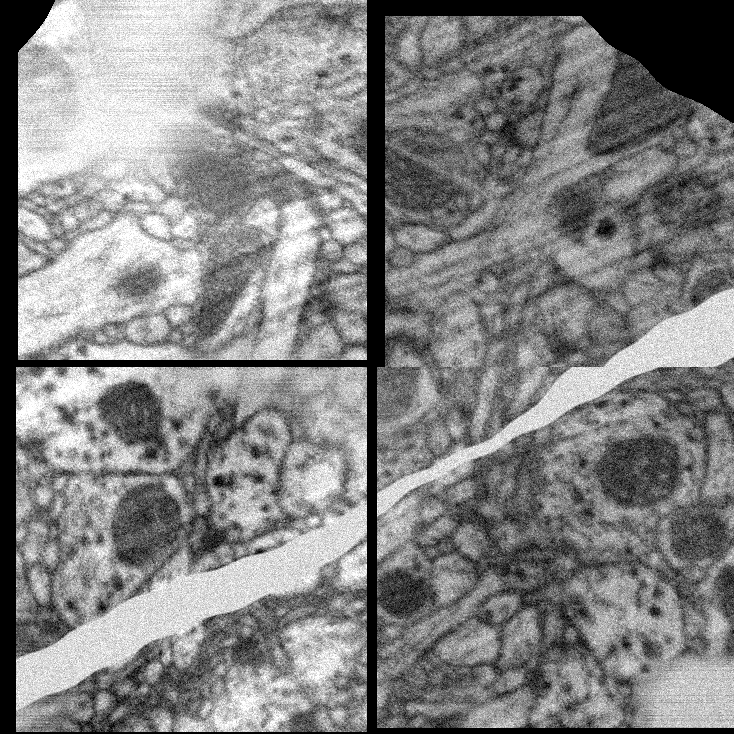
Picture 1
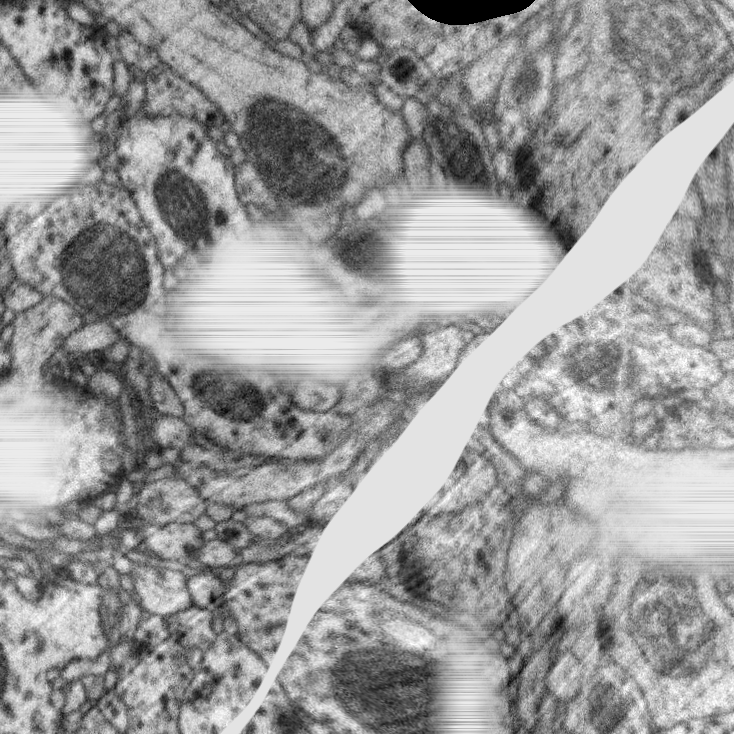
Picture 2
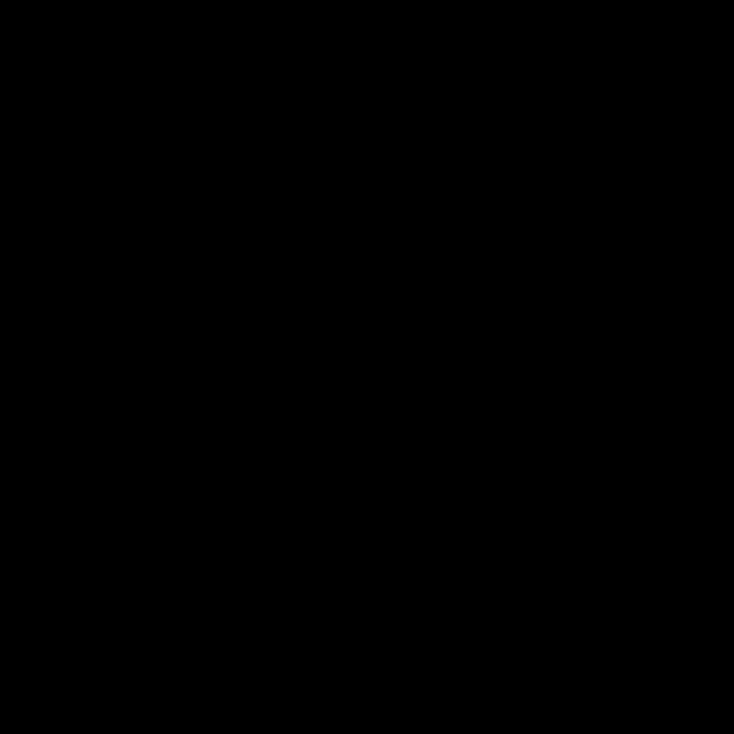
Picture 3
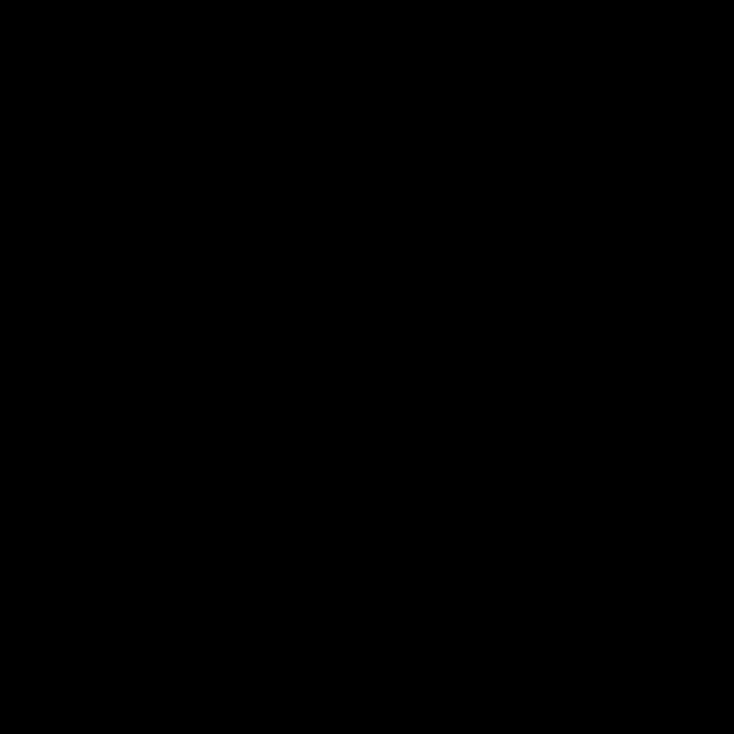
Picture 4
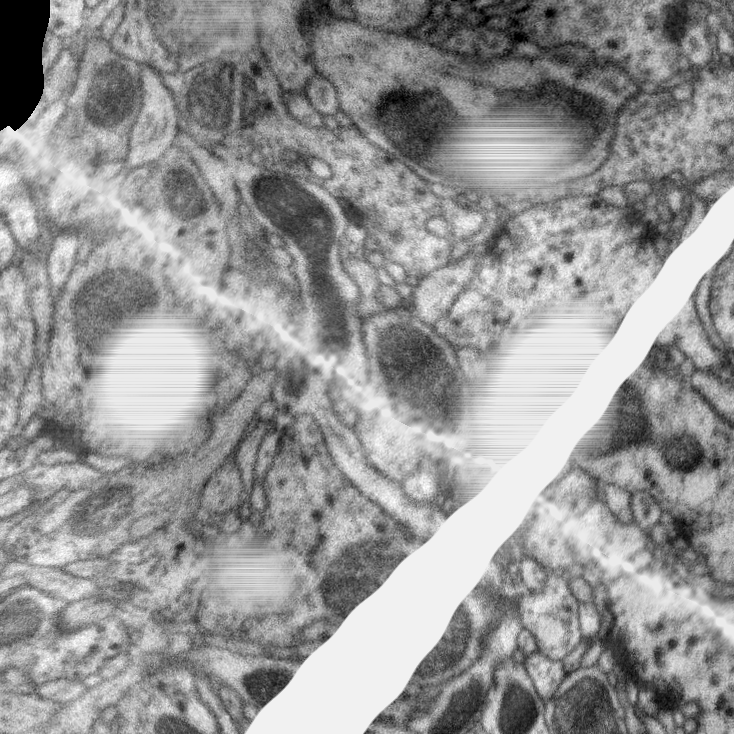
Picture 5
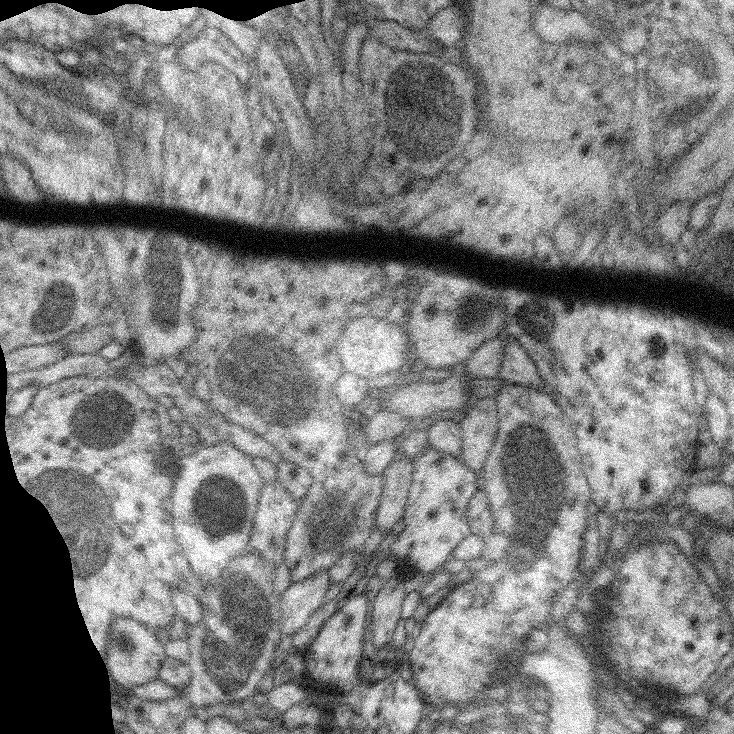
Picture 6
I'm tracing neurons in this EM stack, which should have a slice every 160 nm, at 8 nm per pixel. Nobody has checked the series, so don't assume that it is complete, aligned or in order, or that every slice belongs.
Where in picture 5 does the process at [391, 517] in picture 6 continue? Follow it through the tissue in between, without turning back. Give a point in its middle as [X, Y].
[541, 540]

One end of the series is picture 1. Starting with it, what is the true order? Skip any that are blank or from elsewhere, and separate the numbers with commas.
1, 2, 5, 6

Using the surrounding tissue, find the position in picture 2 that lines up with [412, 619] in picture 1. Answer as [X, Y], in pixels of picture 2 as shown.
[149, 531]

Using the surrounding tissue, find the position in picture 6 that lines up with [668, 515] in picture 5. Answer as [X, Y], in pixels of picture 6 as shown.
[454, 567]

